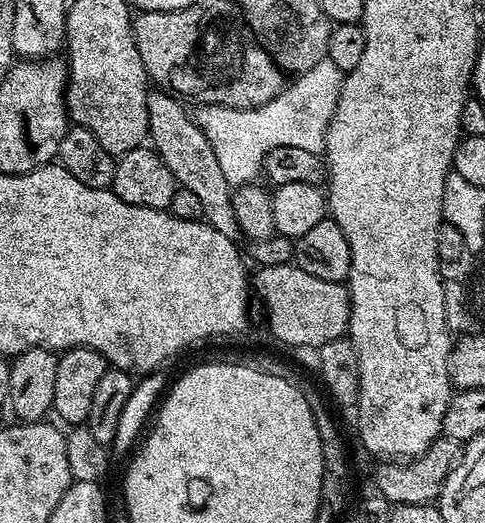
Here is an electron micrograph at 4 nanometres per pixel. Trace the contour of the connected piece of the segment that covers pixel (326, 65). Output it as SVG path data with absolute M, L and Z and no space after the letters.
M328 58L300 73L275 99L258 108L224 108L214 104L198 107L195 119L210 144L227 182L240 186L258 179L265 156L275 146L299 146L299 150L324 153L325 135L341 97L343 74Z

